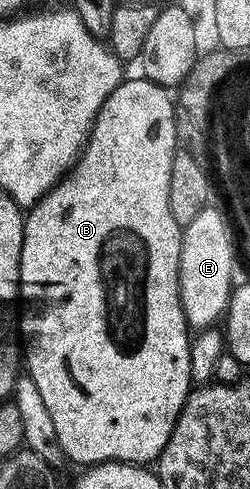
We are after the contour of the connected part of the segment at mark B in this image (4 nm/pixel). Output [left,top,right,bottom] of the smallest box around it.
[20,80,194,467]

